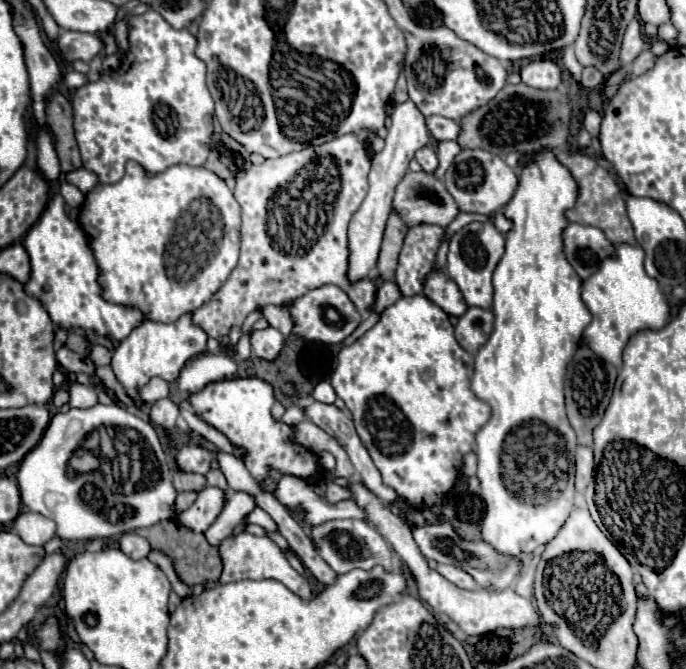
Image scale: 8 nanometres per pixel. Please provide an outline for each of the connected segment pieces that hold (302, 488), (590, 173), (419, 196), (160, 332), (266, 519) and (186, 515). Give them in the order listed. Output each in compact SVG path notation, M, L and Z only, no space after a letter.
M282 476L280 490L276 490L276 498L280 504L284 504L290 510L302 508L308 514L308 522L328 522L334 518L360 518L364 520L364 514L352 506L352 502L328 502L324 496L318 496L312 486L296 476Z
M554 150L554 156L558 158L560 164L564 164L570 170L570 174L574 176L574 180L578 184L576 204L574 204L574 208L566 210L568 222L596 226L596 228L600 228L606 234L606 238L612 244L616 244L616 242L636 244L634 230L632 230L632 224L630 224L628 214L626 214L624 196L622 196L622 190L618 188L618 184L614 182L614 178L602 166L598 166L592 158L588 158L588 156L572 154L572 152L566 152L566 150Z
M408 172L402 178L402 182L396 186L394 210L402 216L402 220L408 226L426 222L426 224L438 224L438 226L446 228L460 214L460 208L456 206L456 200L448 194L444 184L440 180L436 180L434 176L426 174L426 172Z
M192 312L180 316L174 324L162 324L154 322L150 318L144 318L140 326L136 326L128 338L124 338L118 348L112 354L112 370L118 378L118 382L126 388L126 392L134 398L136 404L138 400L138 388L142 388L152 376L160 376L166 382L174 382L180 374L180 370L196 356L206 352L206 342L208 334L198 328L192 320Z
M256 508L252 514L248 514L248 518L246 518L248 522L252 522L252 524L260 524L264 530L268 530L268 532L272 532L272 530L276 530L276 524L274 524L274 520L262 510L262 508Z
M206 486L198 494L196 502L180 514L178 522L194 532L206 532L208 526L222 512L222 508L224 508L224 490L214 488L214 486Z

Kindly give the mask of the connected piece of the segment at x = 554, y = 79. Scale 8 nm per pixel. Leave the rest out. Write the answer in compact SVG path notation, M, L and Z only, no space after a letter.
M534 60L522 68L522 82L532 88L558 88L562 82L562 70L552 60Z

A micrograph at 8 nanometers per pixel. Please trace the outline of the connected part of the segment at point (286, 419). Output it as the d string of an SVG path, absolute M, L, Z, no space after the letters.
M292 404L292 406L284 412L284 416L282 416L282 422L288 424L288 426L296 426L296 424L302 422L302 420L304 420L304 412L300 410L298 404Z

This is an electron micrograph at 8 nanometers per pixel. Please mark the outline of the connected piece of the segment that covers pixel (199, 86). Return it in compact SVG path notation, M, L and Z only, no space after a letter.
M148 10L146 14L132 18L128 22L128 40L130 40L130 52L126 56L122 56L120 68L116 72L112 72L110 76L102 76L98 82L88 82L86 86L78 88L74 98L72 98L72 108L74 108L74 130L76 130L76 140L80 146L80 154L82 154L82 162L84 168L94 172L98 176L100 184L114 184L122 178L124 174L124 166L128 160L138 162L144 172L148 176L158 176L160 172L164 172L166 168L174 166L174 164L190 164L190 166L202 166L208 158L210 152L210 140L212 140L212 114L214 114L214 102L212 96L208 92L206 86L206 66L200 58L196 58L194 50L196 50L196 38L188 32L188 30L174 30L172 26L168 26L168 22L164 22L164 18L160 18L160 14L156 14L154 10Z

